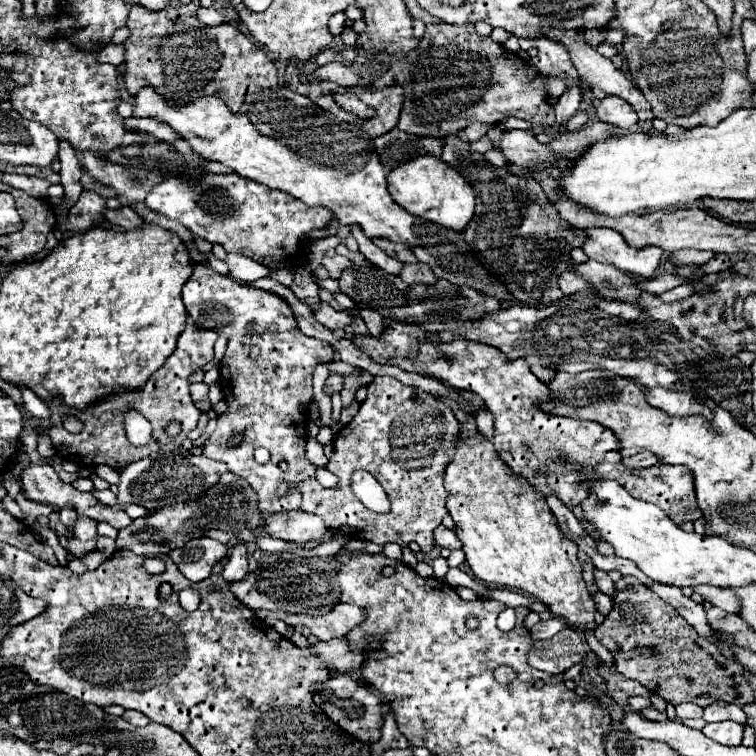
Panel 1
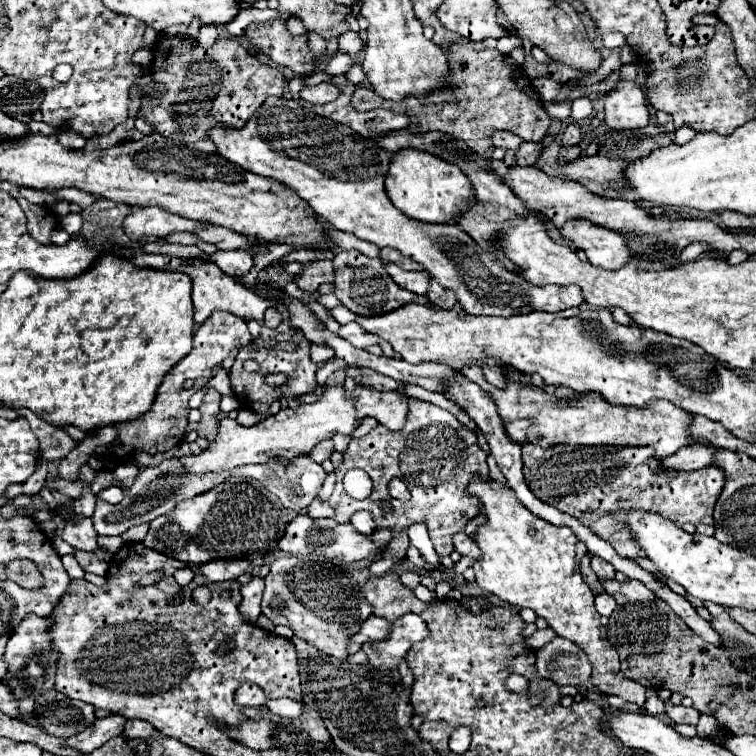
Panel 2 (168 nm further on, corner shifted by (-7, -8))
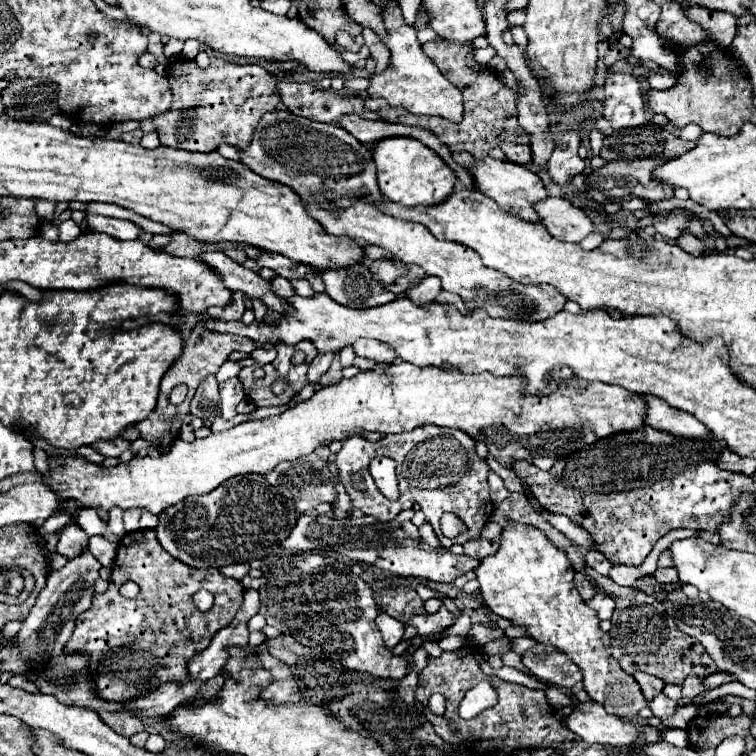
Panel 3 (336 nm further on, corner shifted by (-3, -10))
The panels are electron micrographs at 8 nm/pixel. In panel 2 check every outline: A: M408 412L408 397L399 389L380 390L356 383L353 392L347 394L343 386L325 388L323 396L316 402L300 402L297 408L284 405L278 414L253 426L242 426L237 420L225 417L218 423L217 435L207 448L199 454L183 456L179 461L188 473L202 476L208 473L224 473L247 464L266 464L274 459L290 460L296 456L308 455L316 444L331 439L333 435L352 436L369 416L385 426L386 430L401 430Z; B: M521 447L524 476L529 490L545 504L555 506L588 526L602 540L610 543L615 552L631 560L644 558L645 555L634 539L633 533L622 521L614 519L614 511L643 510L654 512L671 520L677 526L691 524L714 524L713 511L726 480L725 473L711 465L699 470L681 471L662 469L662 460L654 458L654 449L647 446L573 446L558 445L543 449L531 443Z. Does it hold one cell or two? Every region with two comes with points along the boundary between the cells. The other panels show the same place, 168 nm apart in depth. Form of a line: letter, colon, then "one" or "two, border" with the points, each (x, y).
A: one
B: one

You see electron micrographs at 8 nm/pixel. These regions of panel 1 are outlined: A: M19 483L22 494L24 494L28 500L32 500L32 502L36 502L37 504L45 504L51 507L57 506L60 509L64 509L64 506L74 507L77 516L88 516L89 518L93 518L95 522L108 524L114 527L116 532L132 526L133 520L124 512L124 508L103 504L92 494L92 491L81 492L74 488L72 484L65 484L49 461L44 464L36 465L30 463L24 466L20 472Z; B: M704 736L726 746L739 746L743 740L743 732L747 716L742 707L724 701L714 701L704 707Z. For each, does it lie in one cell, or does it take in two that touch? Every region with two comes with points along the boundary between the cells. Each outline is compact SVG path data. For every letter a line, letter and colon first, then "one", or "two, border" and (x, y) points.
A: one
B: two, border (706, 723), (719, 720), (734, 720), (744, 725)

